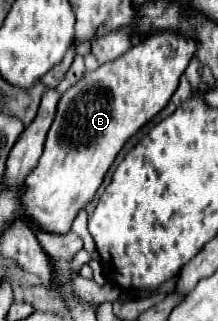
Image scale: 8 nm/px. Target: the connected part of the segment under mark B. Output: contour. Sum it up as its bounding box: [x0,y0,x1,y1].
[21,32,197,234]

